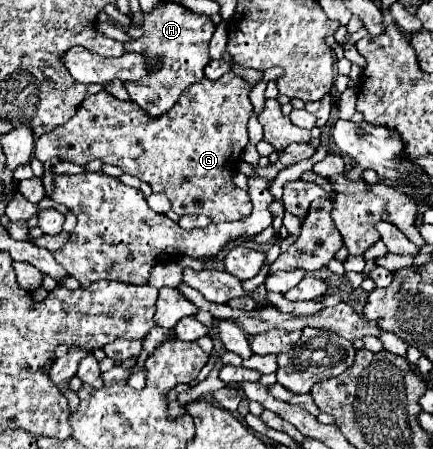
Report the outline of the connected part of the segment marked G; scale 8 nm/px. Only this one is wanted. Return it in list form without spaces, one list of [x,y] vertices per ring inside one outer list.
[[[233,71],[225,73],[221,81],[201,79],[185,89],[179,101],[161,117],[149,117],[139,105],[133,105],[131,101],[117,101],[113,95],[99,91],[81,103],[81,109],[77,109],[77,115],[69,123],[53,129],[53,133],[41,135],[35,141],[35,157],[41,163],[51,159],[69,159],[77,165],[87,165],[93,159],[101,159],[103,163],[121,167],[123,173],[145,181],[153,193],[167,195],[177,215],[207,215],[213,223],[237,221],[251,213],[247,191],[241,191],[233,183],[233,173],[245,145],[249,143],[247,121],[253,115],[253,105],[249,101],[251,89],[253,87]]]

